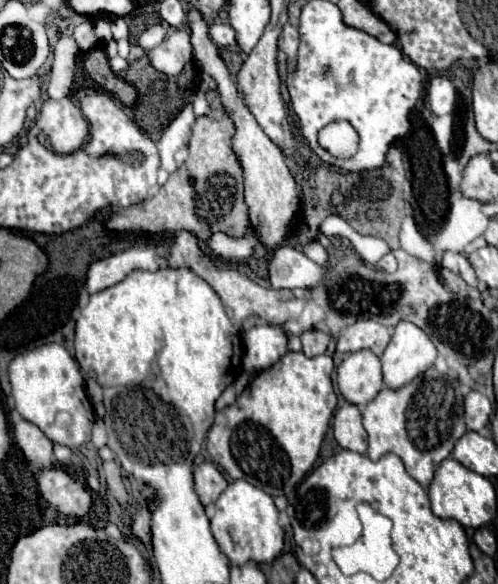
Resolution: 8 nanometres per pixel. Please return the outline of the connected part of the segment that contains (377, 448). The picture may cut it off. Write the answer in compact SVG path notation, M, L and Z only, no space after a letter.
M430 367L424 375L418 375L412 383L404 385L400 391L392 391L384 387L362 411L362 423L368 433L368 457L372 461L378 461L386 453L396 453L404 461L406 471L422 487L428 487L434 477L434 467L452 453L454 443L466 433L462 391L458 387L458 381L452 381L452 379L456 379L452 373L438 373L434 367Z

